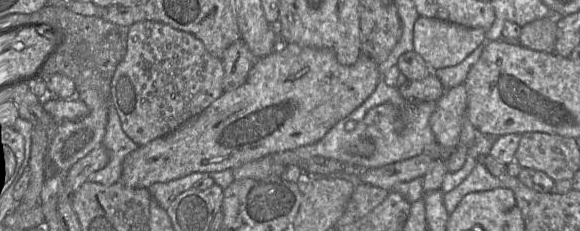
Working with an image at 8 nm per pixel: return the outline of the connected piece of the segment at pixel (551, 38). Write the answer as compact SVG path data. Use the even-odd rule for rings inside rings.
M550 19L535 20L521 29L520 44L540 52L554 53L557 22Z

